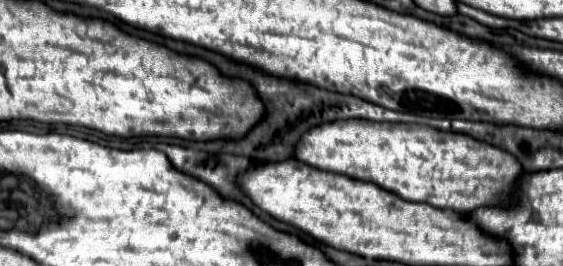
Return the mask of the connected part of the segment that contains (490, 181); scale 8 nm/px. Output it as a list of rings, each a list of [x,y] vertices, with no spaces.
[[[336,120],[320,126],[312,126],[302,134],[294,146],[294,156],[314,168],[344,174],[354,180],[368,180],[376,186],[400,196],[408,202],[424,202],[434,208],[450,208],[454,212],[476,210],[486,202],[504,202],[500,198],[506,186],[514,186],[514,178],[522,174],[522,166],[496,146],[482,144],[466,134],[442,132],[422,124],[392,124],[392,122],[370,122],[370,120]]]

